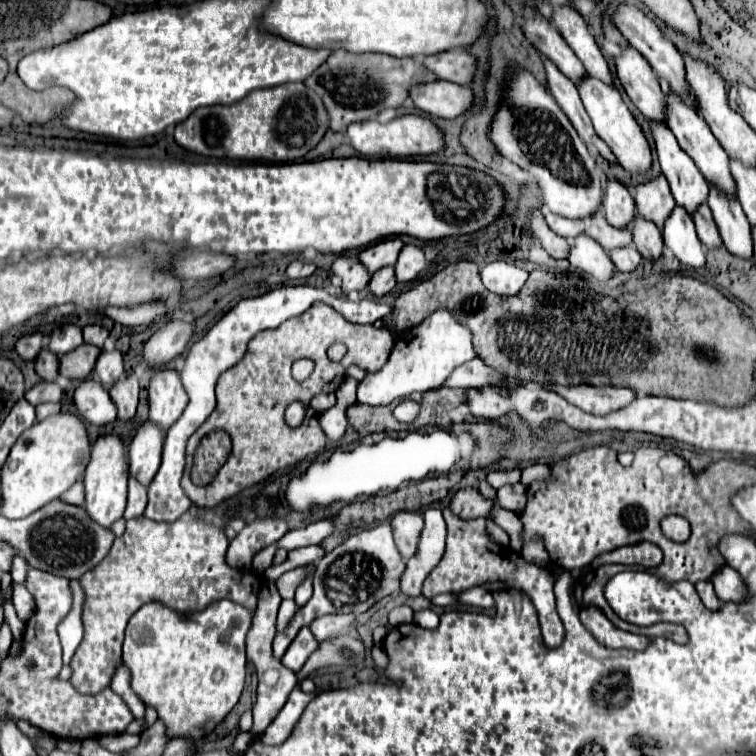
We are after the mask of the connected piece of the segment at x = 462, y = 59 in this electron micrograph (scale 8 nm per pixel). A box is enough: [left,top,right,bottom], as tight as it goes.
[421,50,475,84]

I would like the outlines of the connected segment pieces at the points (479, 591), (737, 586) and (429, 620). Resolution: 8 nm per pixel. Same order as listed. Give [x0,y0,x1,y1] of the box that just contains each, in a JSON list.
[[457,587,495,608],[711,566,745,602],[413,610,439,628]]

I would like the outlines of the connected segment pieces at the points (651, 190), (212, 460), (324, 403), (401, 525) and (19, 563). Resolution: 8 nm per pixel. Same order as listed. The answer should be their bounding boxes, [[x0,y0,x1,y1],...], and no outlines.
[[631,174,675,228],[191,432,231,486],[313,394,337,412],[391,512,423,560],[11,556,29,586]]

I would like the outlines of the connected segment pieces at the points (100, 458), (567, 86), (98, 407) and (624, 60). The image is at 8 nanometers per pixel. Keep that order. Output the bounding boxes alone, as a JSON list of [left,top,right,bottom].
[[83,436,129,528],[539,54,615,162],[73,380,117,426],[615,46,665,120]]

